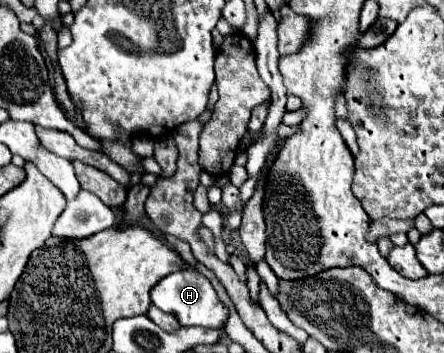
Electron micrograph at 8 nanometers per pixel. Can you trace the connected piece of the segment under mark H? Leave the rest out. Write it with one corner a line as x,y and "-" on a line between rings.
184,267
178,273
170,273
168,277
164,277
162,281
158,281
152,287
152,303
164,311
164,313
172,313
176,315
176,319
184,325
184,327
220,327
228,315
226,305
218,299
214,287
210,285
210,281
196,269
192,267

